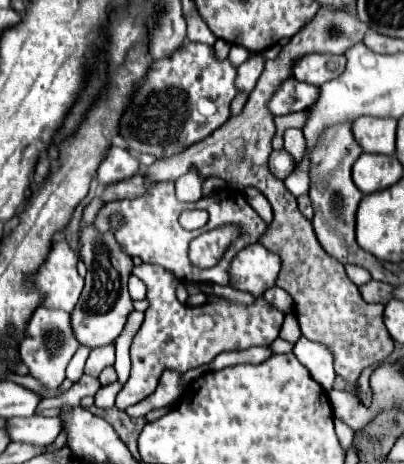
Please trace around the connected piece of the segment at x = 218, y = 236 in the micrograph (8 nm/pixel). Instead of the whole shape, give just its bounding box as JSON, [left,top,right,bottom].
[189,226,237,268]

